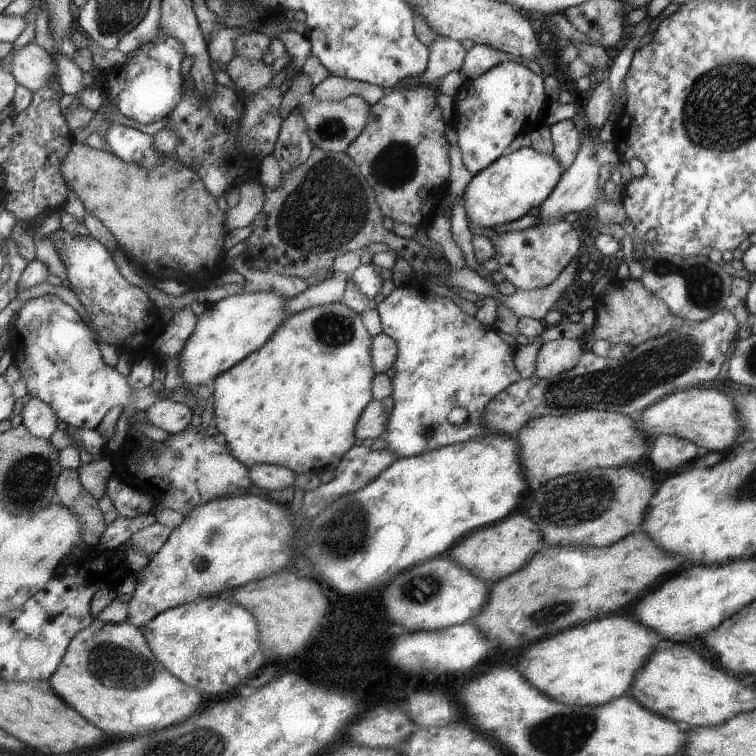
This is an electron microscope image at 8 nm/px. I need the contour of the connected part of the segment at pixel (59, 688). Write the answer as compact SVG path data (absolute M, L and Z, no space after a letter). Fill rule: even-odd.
M126 621L121 623L105 623L98 632L94 634L89 632L89 635L83 633L81 635L85 637L80 638L80 634L78 633L72 642L70 642L69 648L65 652L65 656L58 667L58 672L56 672L50 681L53 683L59 697L62 697L66 703L72 705L83 717L86 717L86 720L89 720L94 726L102 729L112 739L117 737L120 739L129 739L130 737L142 736L143 734L169 727L171 724L183 723L190 715L196 713L196 708L200 706L200 694L198 694L198 690L194 690L194 687L190 685L184 686L184 683L180 684L178 677L174 676L173 673L154 656L153 649L149 645L149 641L145 639L145 635L140 627L134 626Z

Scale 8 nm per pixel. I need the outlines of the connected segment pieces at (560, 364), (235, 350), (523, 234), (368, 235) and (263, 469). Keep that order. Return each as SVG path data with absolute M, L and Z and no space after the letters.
M562 337L545 342L536 360L536 376L552 378L577 366L585 351L582 340Z
M272 291L236 294L206 306L197 317L197 323L179 352L181 379L192 387L211 387L218 375L236 366L256 352L288 317L284 313L287 297Z
M562 220L551 225L534 225L521 231L487 233L495 246L499 271L518 289L534 290L554 282L580 248L580 236L572 223Z
M313 147L310 156L290 172L282 172L281 182L277 188L271 189L264 185L265 199L262 208L252 220L252 233L245 239L247 244L246 256L259 268L272 271L285 277L308 278L324 268L332 269L334 259L348 251L364 249L372 242L388 243L389 248L398 257L405 258L418 276L424 276L424 261L429 255L426 244L414 239L405 239L385 229L382 225L383 214L380 214L375 192L361 169L347 151L326 152Z
M252 465L250 478L253 485L264 493L279 491L292 486L295 481L295 472L280 465Z

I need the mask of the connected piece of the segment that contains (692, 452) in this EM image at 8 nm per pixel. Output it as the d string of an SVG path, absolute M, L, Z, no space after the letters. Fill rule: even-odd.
M665 434L658 435L654 439L650 460L660 470L672 470L672 468L678 468L680 464L696 458L698 448L692 441L676 435Z

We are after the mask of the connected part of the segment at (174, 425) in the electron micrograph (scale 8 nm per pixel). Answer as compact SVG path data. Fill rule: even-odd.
M168 399L156 401L146 412L150 424L166 430L169 435L182 432L193 420L193 409Z

